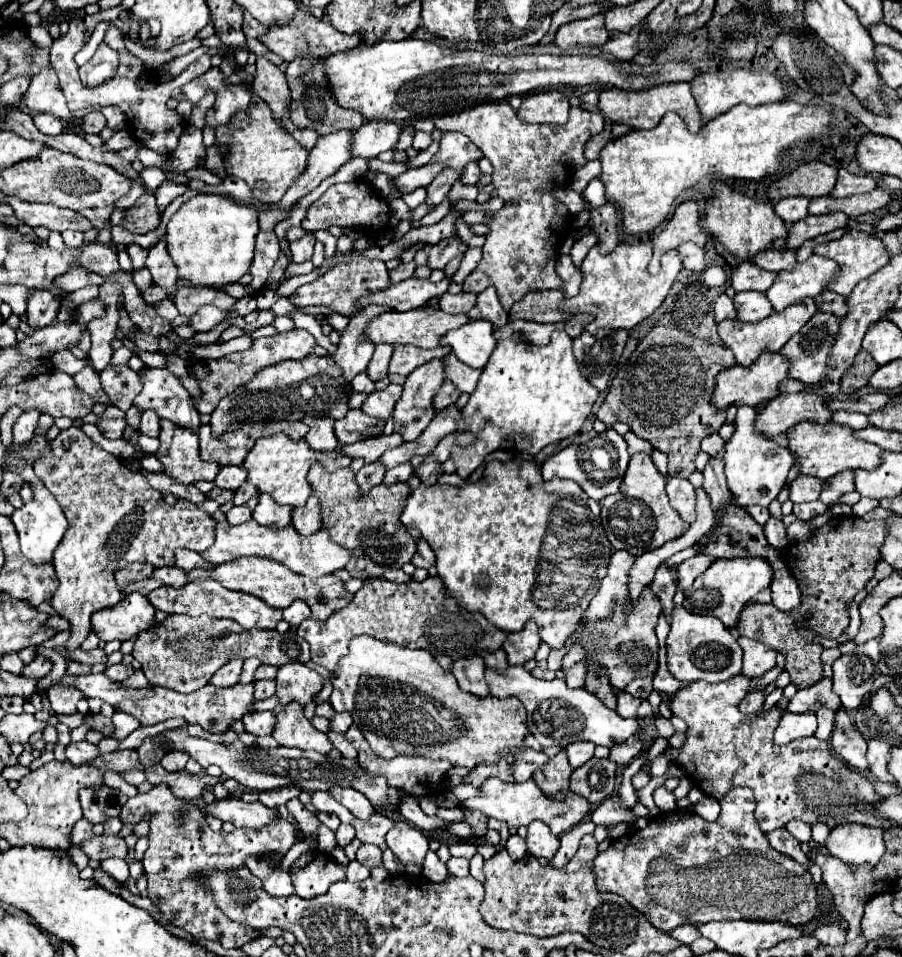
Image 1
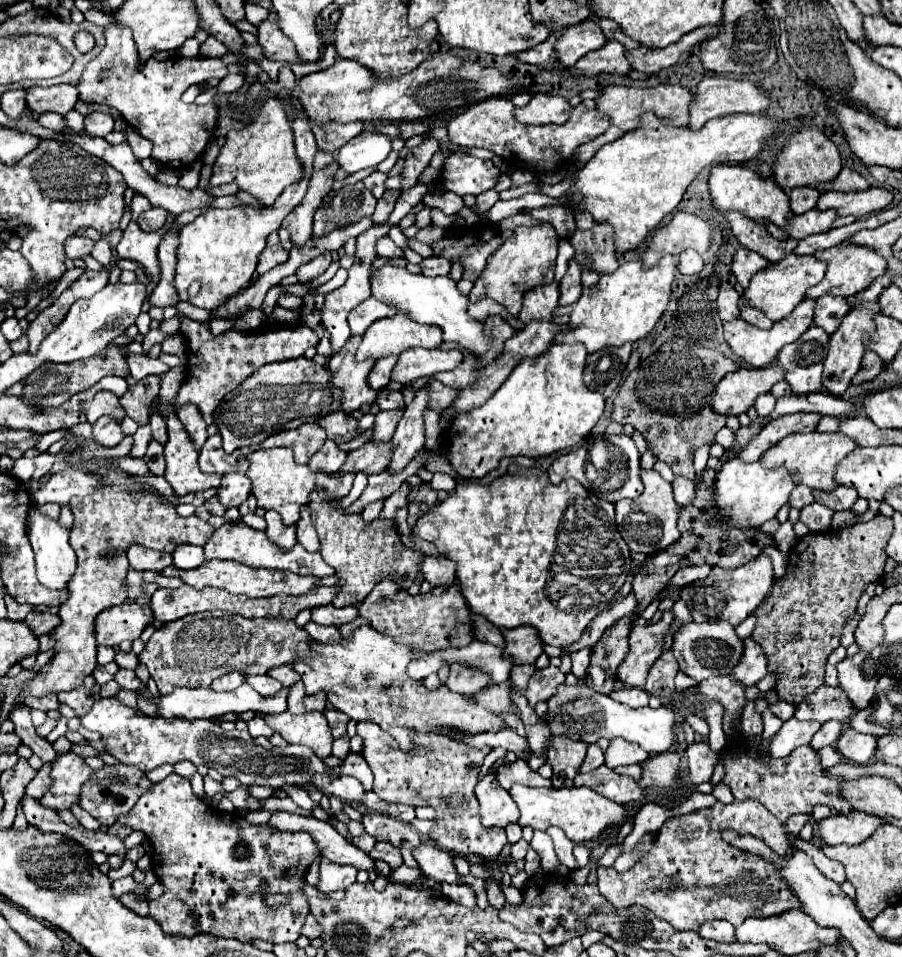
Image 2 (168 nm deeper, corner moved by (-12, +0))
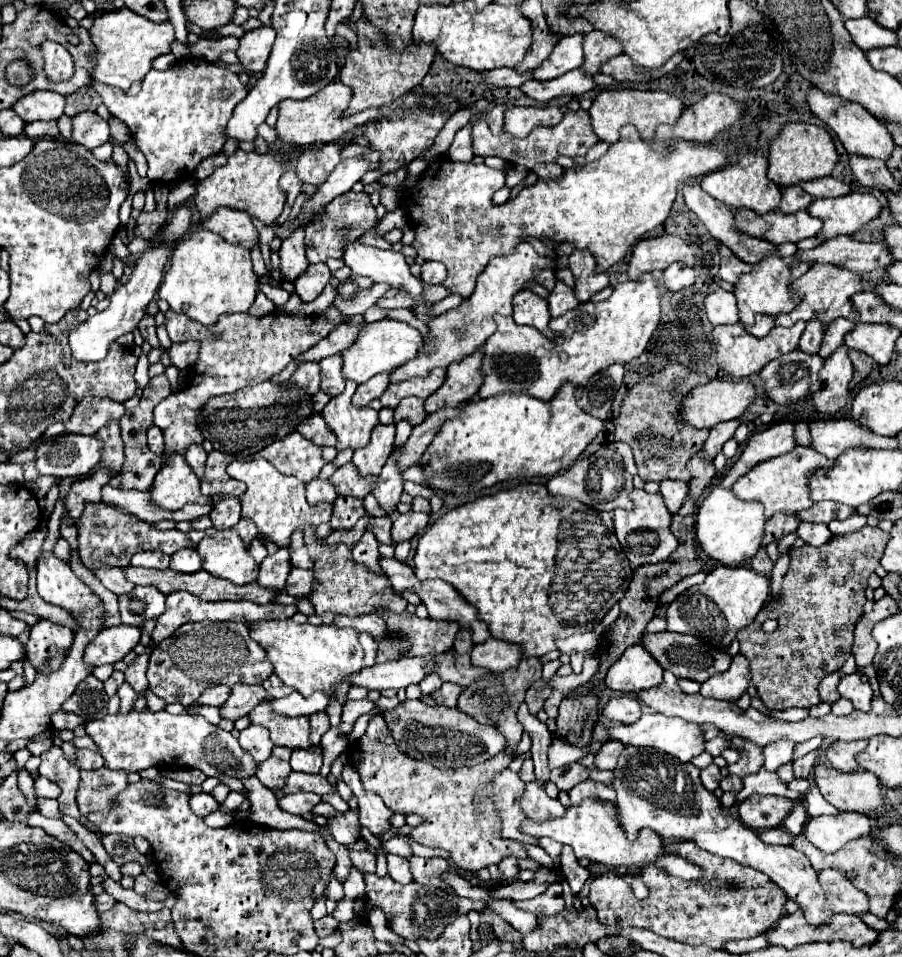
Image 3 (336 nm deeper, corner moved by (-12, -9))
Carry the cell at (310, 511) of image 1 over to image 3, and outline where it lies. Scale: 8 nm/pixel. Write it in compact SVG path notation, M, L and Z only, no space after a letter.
M294 532L288 550L290 550L290 564L292 564L294 568L306 568L306 570L310 570L310 568L314 566L314 562L310 560L310 556L308 556L308 552L306 552L304 534L302 534L302 532Z

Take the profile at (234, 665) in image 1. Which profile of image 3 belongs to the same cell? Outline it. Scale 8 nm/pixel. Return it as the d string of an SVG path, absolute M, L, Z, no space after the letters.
M214 686L214 688L206 688L206 692L202 692L202 696L198 698L198 702L220 708L228 700L228 696L230 696L230 688L226 688L226 686Z

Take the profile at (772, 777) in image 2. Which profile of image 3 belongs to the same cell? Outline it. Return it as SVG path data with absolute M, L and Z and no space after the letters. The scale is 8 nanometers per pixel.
M748 796L740 806L740 820L754 830L776 828L784 822L784 818L792 812L794 800L782 796Z

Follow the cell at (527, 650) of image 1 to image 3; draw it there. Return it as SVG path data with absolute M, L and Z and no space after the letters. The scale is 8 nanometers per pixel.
M488 638L486 642L474 646L474 650L470 652L470 658L474 666L500 674L508 668L518 666L518 662L522 660L522 646L510 644L498 638Z

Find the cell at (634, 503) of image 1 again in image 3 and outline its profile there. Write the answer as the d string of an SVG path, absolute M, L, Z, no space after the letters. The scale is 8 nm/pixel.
M634 488L628 494L628 498L634 502L634 508L632 510L616 508L614 510L614 528L616 528L616 536L622 544L622 550L630 560L630 566L638 568L642 564L656 564L660 560L666 560L676 550L678 540L670 532L672 514L664 506L662 496L660 494L648 494L644 490Z

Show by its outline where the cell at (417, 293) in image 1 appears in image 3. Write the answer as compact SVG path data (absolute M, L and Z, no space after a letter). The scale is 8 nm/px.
M344 322L336 330L332 330L326 338L322 338L318 344L314 344L310 350L302 352L302 356L294 358L294 362L298 362L298 364L320 362L322 358L338 354L338 352L346 350L356 340L356 336L358 336L360 330L362 330L362 326L352 326L352 324Z

